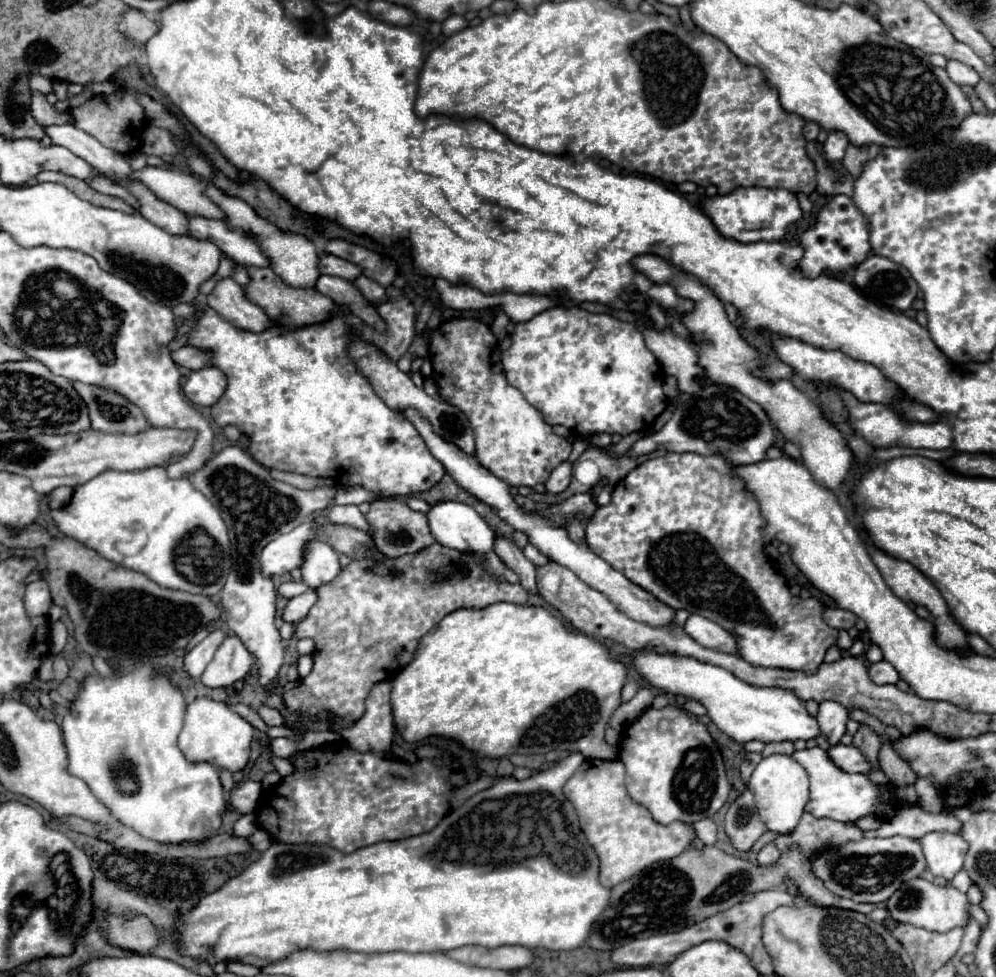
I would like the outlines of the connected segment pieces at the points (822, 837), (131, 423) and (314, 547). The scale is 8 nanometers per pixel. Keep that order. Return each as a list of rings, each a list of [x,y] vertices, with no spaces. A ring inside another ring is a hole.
[[[803,814],[797,828],[793,830],[793,834],[779,836],[775,840],[775,846],[779,850],[785,850],[791,844],[797,844],[801,848],[801,852],[805,854],[805,858],[811,858],[817,848],[841,846],[849,840],[859,840],[859,838],[863,838],[863,832],[857,826]]]
[[[73,382],[73,388],[79,392],[79,396],[83,396],[83,402],[87,404],[91,416],[91,426],[95,430],[137,434],[149,428],[143,412],[125,396],[83,382]]]
[[[309,540],[305,544],[303,552],[303,564],[301,564],[301,576],[303,582],[311,588],[317,588],[325,582],[331,582],[339,572],[339,556],[337,552],[323,540]]]

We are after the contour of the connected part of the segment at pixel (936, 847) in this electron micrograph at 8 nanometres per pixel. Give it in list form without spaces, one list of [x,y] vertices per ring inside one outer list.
[[[927,832],[919,838],[927,868],[933,876],[951,880],[961,868],[967,854],[967,842],[951,832]]]

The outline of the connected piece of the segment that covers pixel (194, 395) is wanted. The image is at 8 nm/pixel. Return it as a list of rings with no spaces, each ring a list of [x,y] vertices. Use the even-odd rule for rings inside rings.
[[[207,366],[201,370],[193,370],[183,380],[183,392],[195,406],[213,406],[225,392],[225,376],[221,370]]]

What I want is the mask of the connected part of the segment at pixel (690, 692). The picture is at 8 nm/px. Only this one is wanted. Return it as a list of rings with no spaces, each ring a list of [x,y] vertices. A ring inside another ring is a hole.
[[[639,650],[635,656],[635,668],[643,674],[643,678],[665,692],[681,694],[701,702],[707,708],[707,716],[715,722],[715,726],[725,732],[735,742],[783,742],[783,740],[813,740],[821,734],[819,724],[809,712],[805,704],[795,696],[795,692],[785,688],[755,688],[751,684],[743,684],[737,676],[731,676],[725,668],[715,668],[713,664],[703,664],[699,660],[657,654],[653,650]]]

